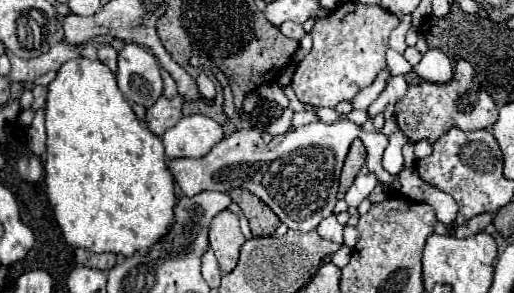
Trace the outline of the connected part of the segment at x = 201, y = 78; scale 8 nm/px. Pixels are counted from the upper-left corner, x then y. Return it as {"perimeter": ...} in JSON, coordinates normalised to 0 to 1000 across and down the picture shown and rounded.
{"perimeter":[[[397,246],[385,253],[381,294],[385,294],[385,314],[389,314],[389,328],[393,328],[397,341],[412,341],[412,334],[420,328],[420,294],[416,294],[416,280],[412,280]]]}

